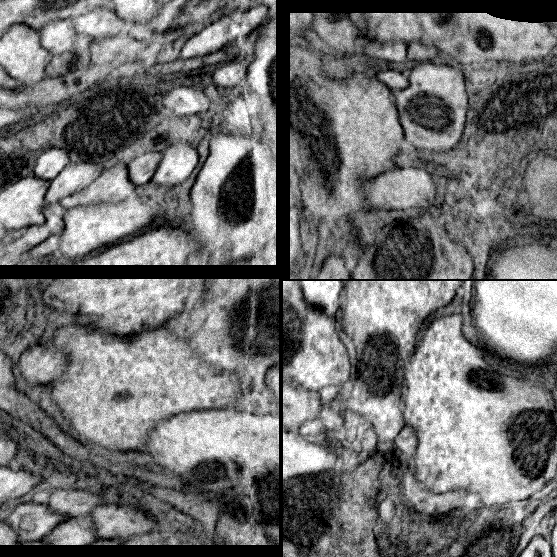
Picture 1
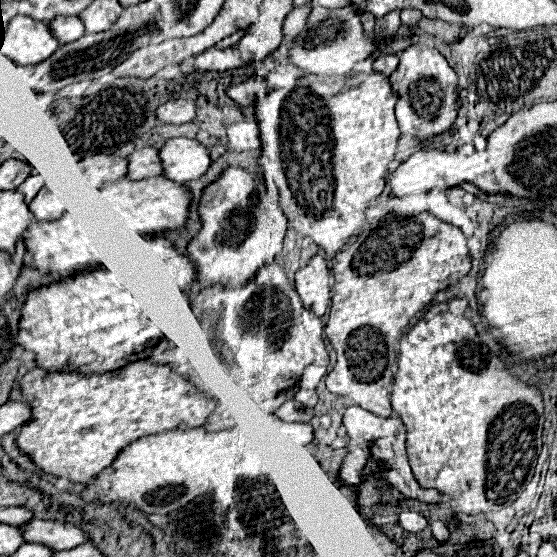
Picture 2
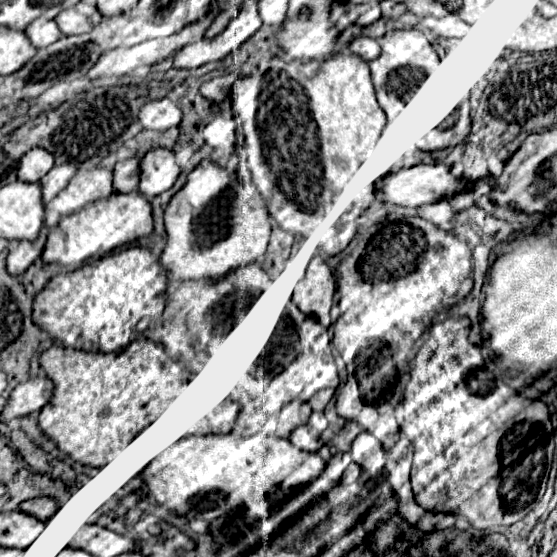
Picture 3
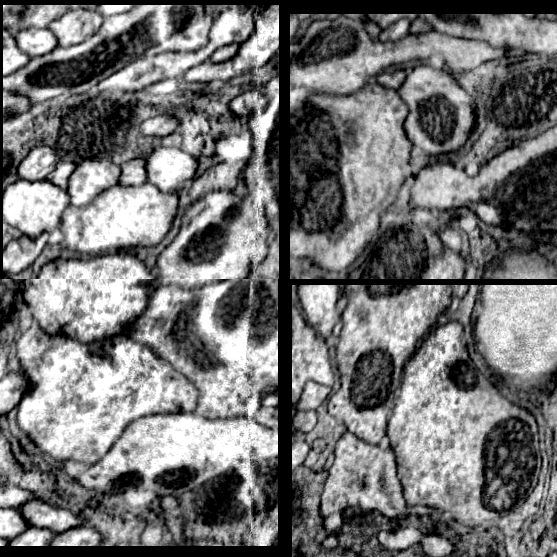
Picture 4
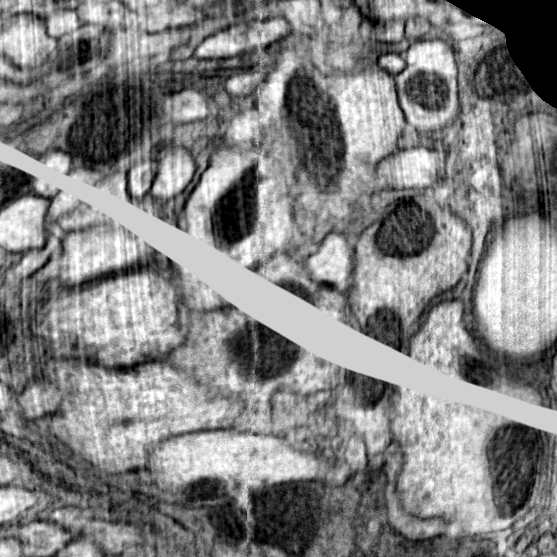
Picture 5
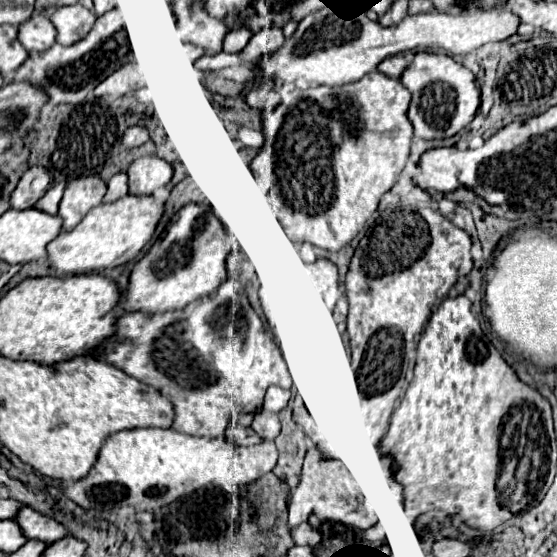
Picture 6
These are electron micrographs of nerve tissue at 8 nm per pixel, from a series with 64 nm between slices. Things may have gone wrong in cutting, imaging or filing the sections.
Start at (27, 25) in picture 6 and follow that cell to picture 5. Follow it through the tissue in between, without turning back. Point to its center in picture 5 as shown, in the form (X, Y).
(63, 22)

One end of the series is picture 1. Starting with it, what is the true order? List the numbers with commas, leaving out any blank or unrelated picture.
1, 5, 3, 2, 4, 6

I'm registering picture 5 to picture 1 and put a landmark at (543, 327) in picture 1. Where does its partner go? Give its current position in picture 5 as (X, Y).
(541, 318)

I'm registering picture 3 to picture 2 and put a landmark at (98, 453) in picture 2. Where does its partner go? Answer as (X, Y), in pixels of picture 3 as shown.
(108, 441)

